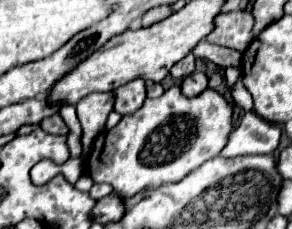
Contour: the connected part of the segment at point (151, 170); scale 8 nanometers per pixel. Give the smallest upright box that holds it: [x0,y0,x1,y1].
[86,84,232,196]

